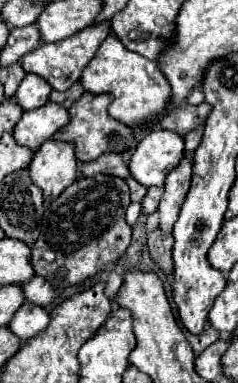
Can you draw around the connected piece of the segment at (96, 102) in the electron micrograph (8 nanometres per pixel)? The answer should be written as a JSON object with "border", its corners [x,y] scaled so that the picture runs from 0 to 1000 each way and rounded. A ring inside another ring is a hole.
{"border":[[[349,245],[298,282],[290,282],[290,324],[273,334],[256,334],[223,360],[231,366],[265,366],[265,371],[307,371],[315,376],[315,407],[340,423],[374,423],[416,413],[424,402],[450,397],[525,397],[534,407],[559,402],[559,350],[550,334],[483,308],[458,303],[450,277],[466,272],[466,251],[458,245]]]}

